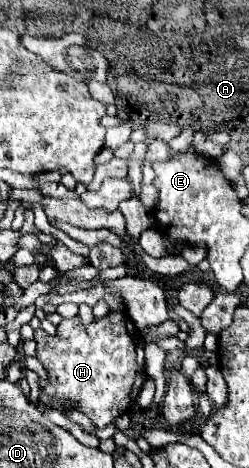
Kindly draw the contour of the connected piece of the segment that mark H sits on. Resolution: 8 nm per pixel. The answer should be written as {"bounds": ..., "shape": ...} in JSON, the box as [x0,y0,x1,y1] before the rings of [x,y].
{"bounds":[35,310,145,428],"shape":[[[111,310],[91,324],[83,324],[79,316],[63,318],[55,336],[37,336],[37,332],[43,330],[35,330],[37,358],[49,374],[49,380],[39,380],[45,404],[65,412],[71,406],[63,406],[63,402],[75,400],[75,408],[89,416],[97,428],[109,426],[117,416],[135,406],[135,398],[145,382],[143,338],[125,312]]]}

